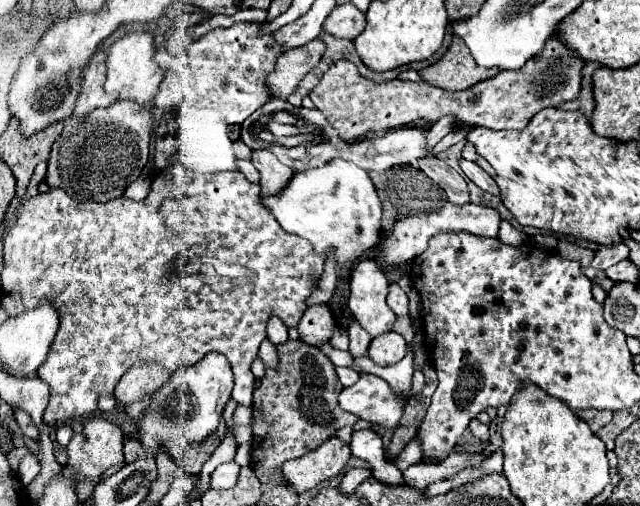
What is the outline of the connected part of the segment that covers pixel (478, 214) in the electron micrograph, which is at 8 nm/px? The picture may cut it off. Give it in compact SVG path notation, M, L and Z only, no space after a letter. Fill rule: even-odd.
M445 203L439 211L429 213L429 215L413 215L413 217L405 217L393 223L389 235L379 237L377 245L375 245L375 261L379 263L379 269L387 269L391 265L401 265L405 261L415 259L419 253L423 253L427 249L427 243L431 237L439 235L439 233L451 233L451 231L465 231L471 235L479 235L479 237L497 237L499 231L499 223L501 217L495 209L485 207L485 205L473 205L473 203L465 203L465 205L451 205Z

